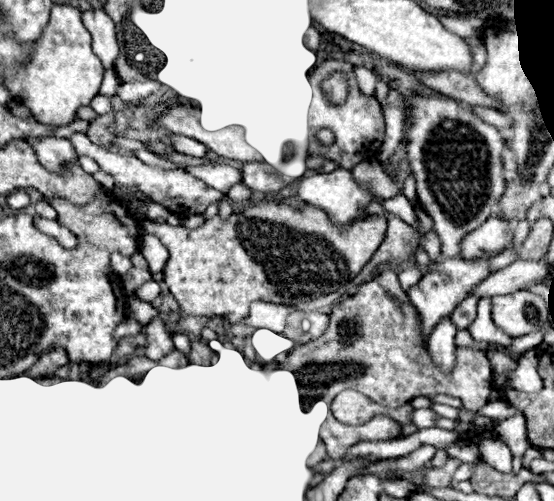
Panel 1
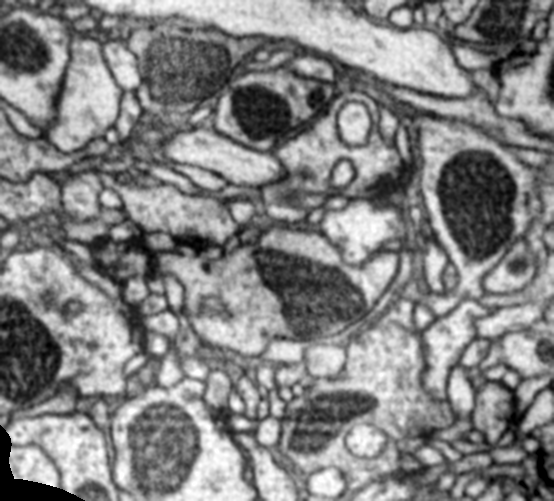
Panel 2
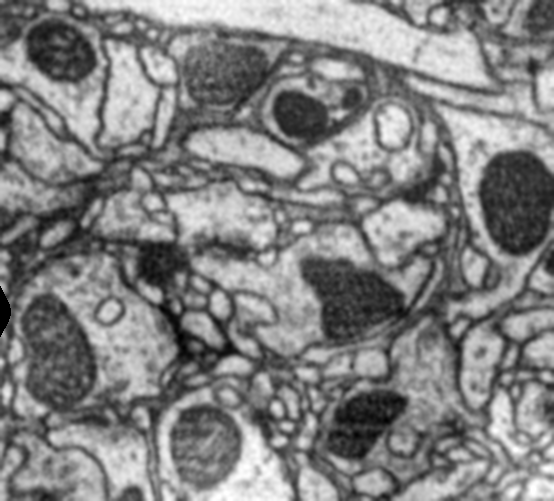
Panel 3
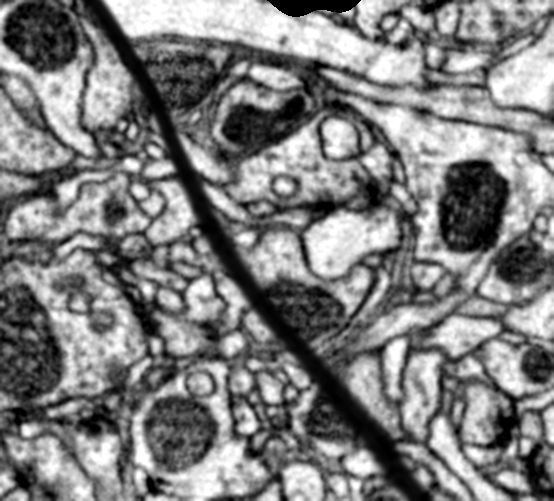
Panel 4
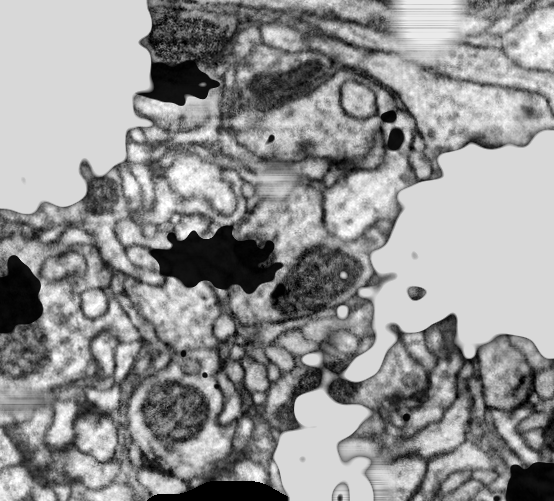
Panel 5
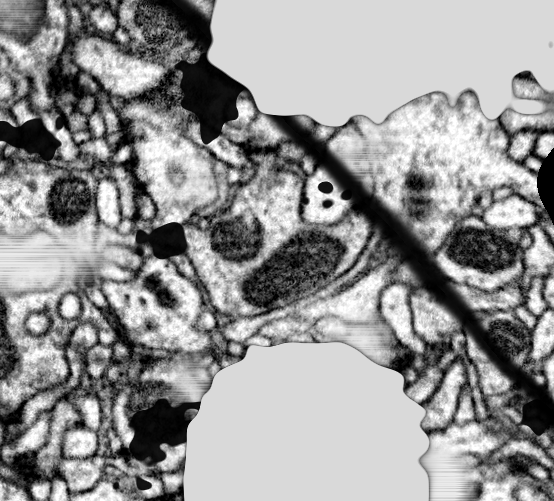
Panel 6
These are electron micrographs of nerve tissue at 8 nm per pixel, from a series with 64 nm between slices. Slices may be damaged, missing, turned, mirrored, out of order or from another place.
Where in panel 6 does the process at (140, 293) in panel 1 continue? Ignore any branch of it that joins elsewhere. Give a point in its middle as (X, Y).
(114, 272)

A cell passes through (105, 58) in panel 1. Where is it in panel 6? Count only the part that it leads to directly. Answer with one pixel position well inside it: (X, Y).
(104, 19)

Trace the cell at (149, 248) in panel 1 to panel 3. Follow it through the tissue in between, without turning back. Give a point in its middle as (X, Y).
(221, 307)

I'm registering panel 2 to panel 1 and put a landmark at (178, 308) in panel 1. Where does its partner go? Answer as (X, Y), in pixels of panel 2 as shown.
(195, 340)

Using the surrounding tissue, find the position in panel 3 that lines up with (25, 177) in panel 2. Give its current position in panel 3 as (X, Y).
(64, 180)

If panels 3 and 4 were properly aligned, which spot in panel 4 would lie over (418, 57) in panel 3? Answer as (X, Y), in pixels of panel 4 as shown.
(365, 67)

